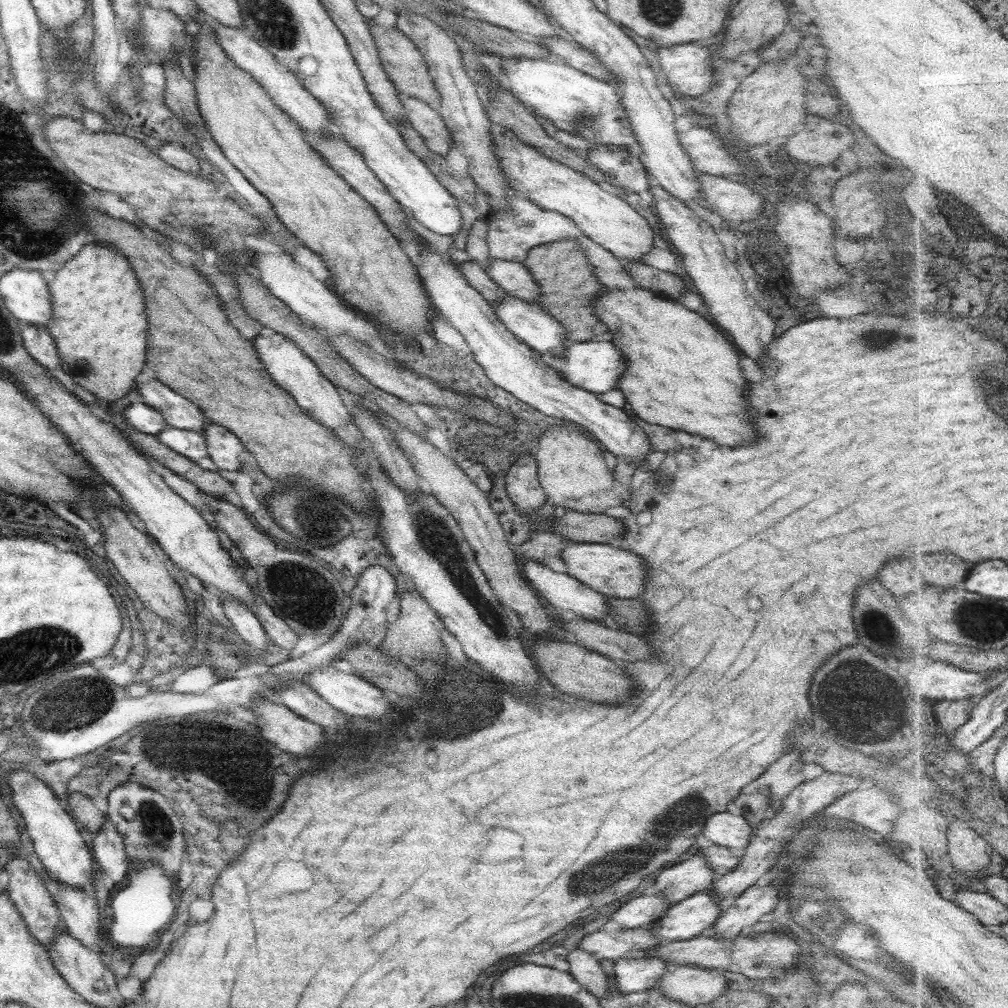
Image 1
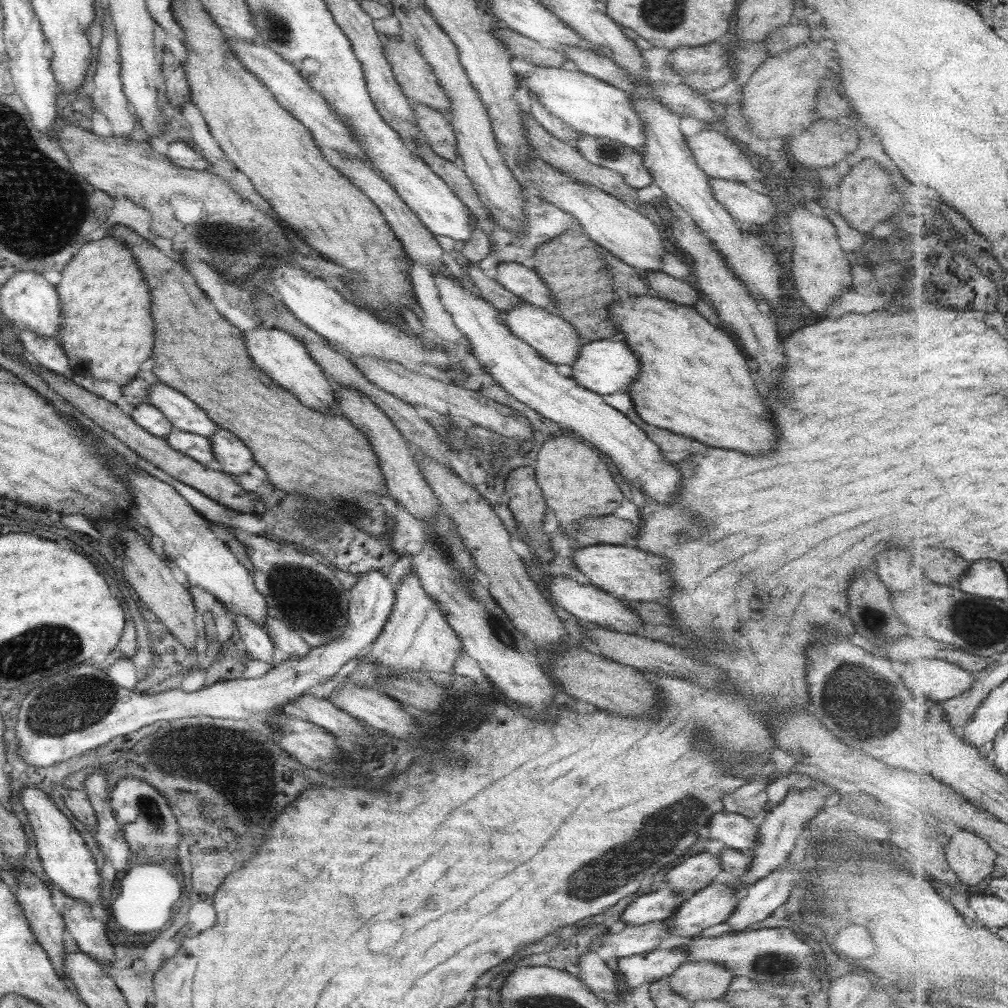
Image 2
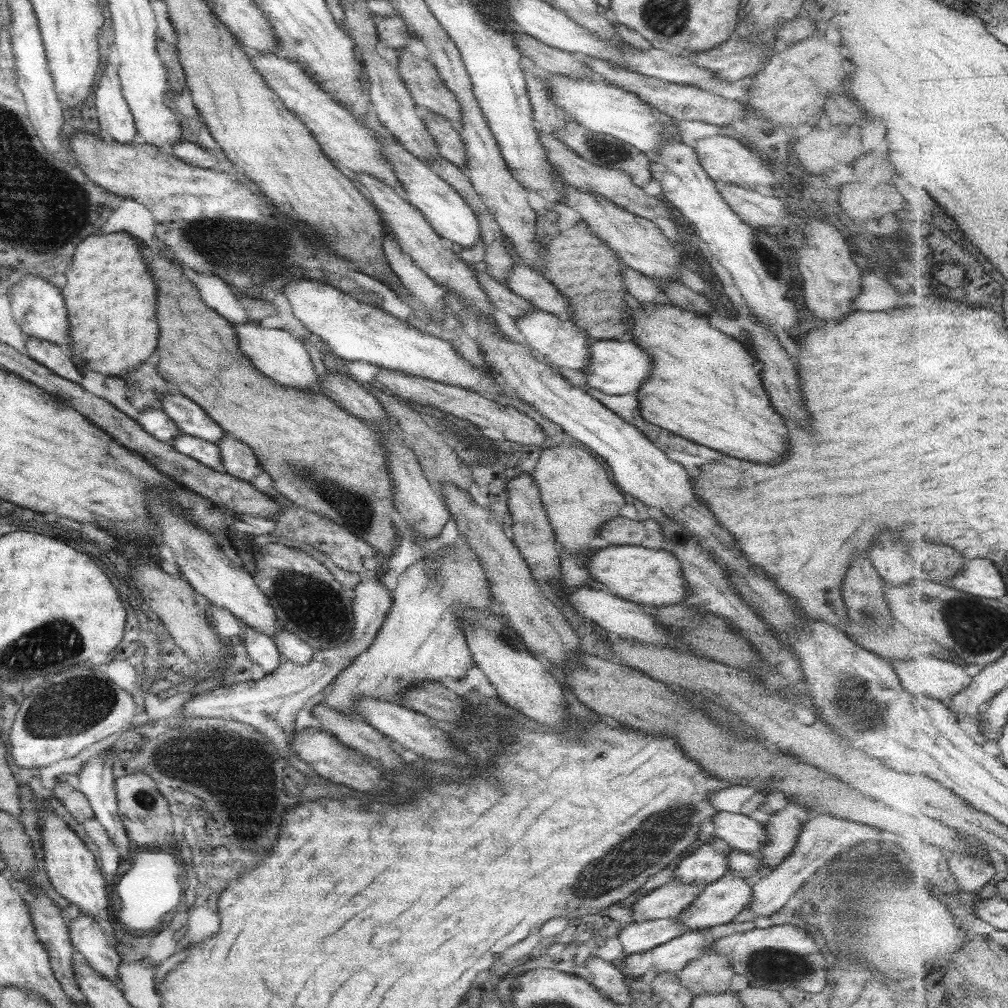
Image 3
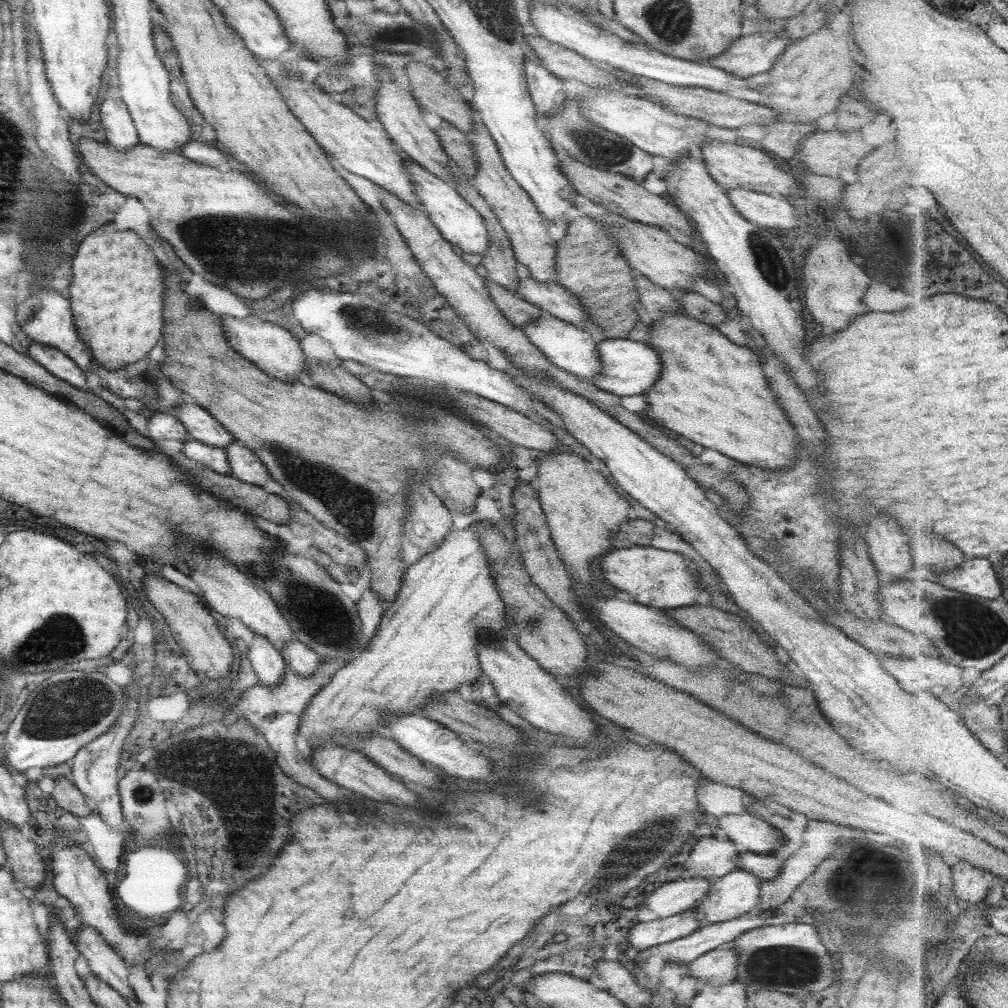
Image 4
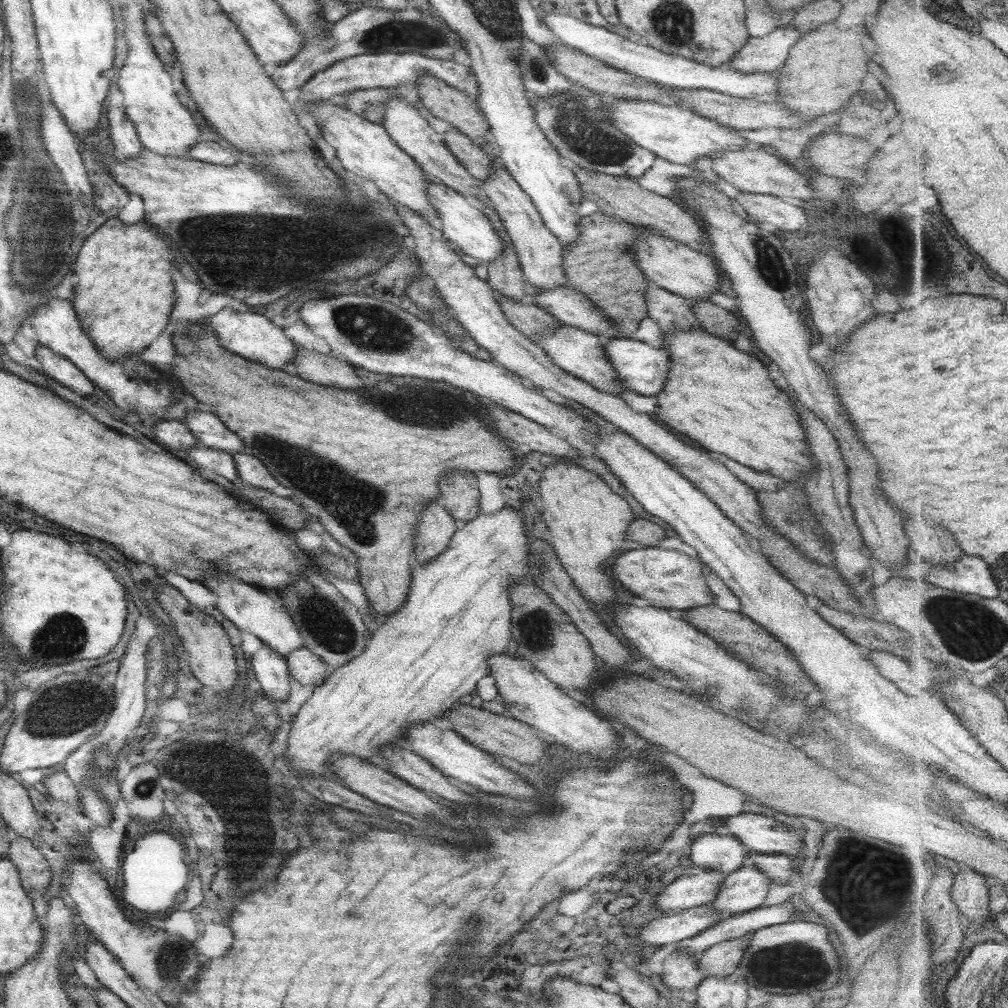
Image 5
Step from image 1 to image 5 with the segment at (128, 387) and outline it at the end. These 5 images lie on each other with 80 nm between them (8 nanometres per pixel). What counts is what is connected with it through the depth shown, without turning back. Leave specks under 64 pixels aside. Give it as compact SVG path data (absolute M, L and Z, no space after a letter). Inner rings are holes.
M115 218L99 226L79 248L73 272L77 276L77 286L73 290L73 310L77 315L79 327L96 346L103 358L117 360L124 355L141 354L153 338L163 330L169 320L169 310L173 306L173 284L171 284L171 254L167 246L157 236L155 230L149 230L149 224L140 220L131 226L121 226Z

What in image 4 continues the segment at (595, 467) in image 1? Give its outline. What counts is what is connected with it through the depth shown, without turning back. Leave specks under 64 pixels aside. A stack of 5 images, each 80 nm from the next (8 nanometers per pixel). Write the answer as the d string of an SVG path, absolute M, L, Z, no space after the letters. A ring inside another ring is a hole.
M565 449L549 452L539 463L536 475L530 480L530 487L537 493L538 503L544 514L550 539L559 558L571 570L573 574L579 576L580 582L590 584L588 588L593 588L593 579L589 564L603 556L607 551L613 550L611 547L610 536L614 533L614 528L622 523L626 518L626 510L629 503L621 497L607 479L597 470L593 470L587 460L580 455L567 451Z

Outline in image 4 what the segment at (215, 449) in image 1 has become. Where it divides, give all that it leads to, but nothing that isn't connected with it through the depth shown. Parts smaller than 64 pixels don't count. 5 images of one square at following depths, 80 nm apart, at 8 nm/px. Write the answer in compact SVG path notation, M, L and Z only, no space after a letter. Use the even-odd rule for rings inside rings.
M231 443L225 446L224 451L228 464L228 474L233 478L257 487L271 479L267 469L248 448Z

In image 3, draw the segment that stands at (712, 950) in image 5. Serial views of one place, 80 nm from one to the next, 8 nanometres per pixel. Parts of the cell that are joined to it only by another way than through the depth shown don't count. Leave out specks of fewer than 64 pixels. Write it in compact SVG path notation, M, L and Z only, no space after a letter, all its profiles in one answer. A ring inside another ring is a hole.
M707 950L676 972L678 983L693 997L725 992L734 972L724 956Z

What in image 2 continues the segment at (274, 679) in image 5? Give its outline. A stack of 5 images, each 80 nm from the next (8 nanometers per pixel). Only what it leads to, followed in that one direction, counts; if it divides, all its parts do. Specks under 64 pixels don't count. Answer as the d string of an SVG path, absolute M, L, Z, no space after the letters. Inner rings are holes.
M232 614L232 621L244 652L249 653L255 660L271 663L271 650L274 646L266 629L240 614Z

